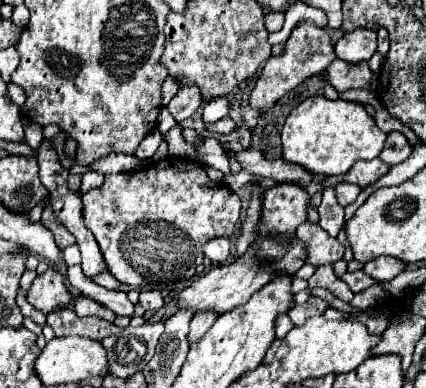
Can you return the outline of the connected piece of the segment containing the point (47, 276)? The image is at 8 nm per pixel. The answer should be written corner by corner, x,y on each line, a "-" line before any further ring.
50,267
42,275
36,275
34,283
30,285
30,289
26,293
26,299
34,309
38,309
42,313
50,313
56,307
66,307
70,303
72,295
64,285
62,273

